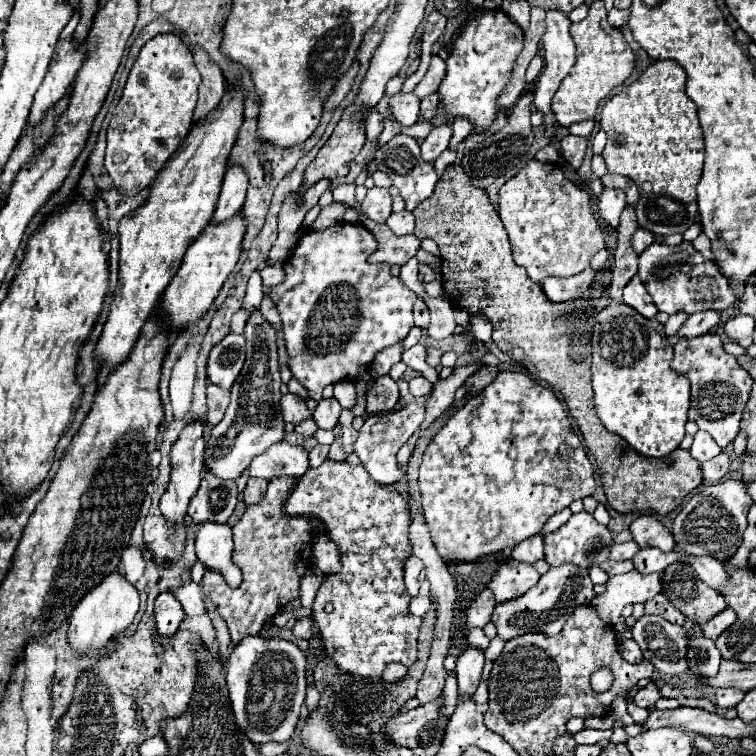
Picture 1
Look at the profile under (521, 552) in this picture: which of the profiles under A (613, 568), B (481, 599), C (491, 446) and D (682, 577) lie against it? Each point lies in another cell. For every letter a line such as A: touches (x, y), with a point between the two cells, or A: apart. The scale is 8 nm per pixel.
A: apart
B: apart
C: touches (526, 538)
D: apart

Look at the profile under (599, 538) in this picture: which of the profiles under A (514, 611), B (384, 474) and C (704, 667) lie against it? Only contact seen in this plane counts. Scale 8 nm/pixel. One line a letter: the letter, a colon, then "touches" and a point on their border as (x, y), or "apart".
A: touches (570, 563)
B: apart
C: apart

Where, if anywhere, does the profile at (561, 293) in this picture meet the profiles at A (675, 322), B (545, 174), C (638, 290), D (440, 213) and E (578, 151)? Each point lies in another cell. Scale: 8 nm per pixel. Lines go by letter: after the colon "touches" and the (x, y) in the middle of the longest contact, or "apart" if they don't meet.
A: apart
B: touches (563, 277)
C: apart
D: touches (555, 301)
E: apart

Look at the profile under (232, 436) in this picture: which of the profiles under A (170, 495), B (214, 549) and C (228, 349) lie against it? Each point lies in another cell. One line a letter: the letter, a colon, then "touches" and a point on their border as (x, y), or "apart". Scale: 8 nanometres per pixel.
A: touches (203, 455)
B: apart
C: touches (243, 362)

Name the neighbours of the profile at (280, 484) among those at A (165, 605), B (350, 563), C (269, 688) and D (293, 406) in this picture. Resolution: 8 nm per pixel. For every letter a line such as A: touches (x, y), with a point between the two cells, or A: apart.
A: apart
B: touches (284, 504)
C: touches (245, 637)
D: apart

